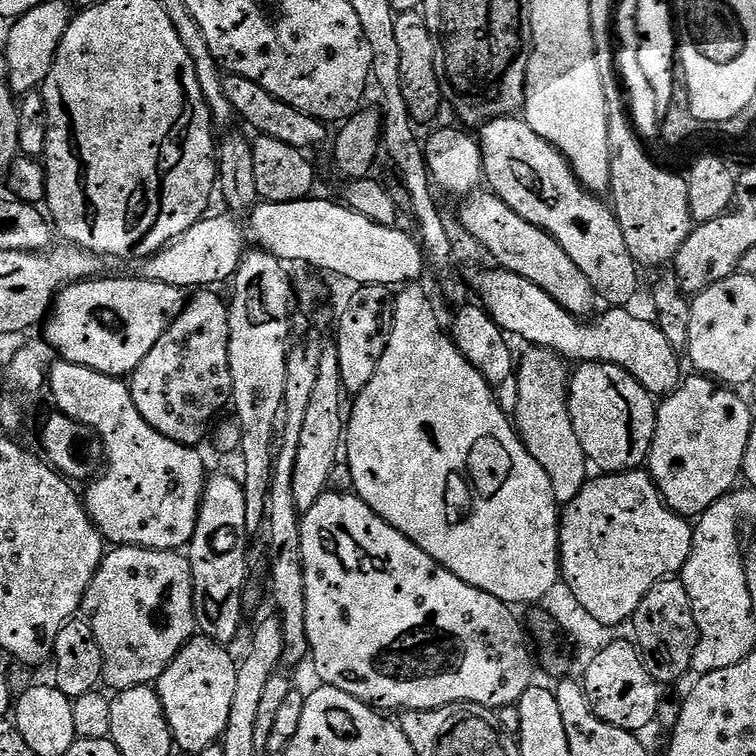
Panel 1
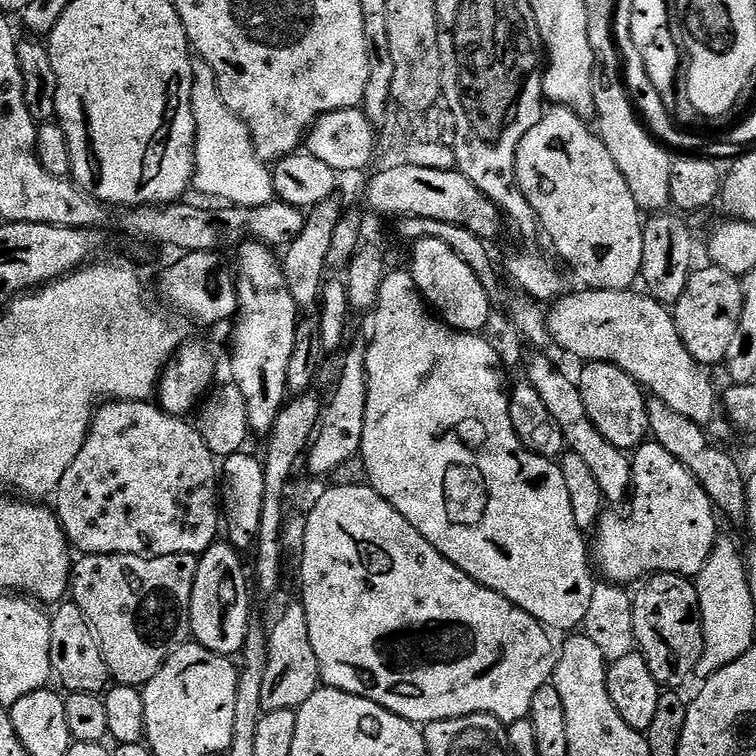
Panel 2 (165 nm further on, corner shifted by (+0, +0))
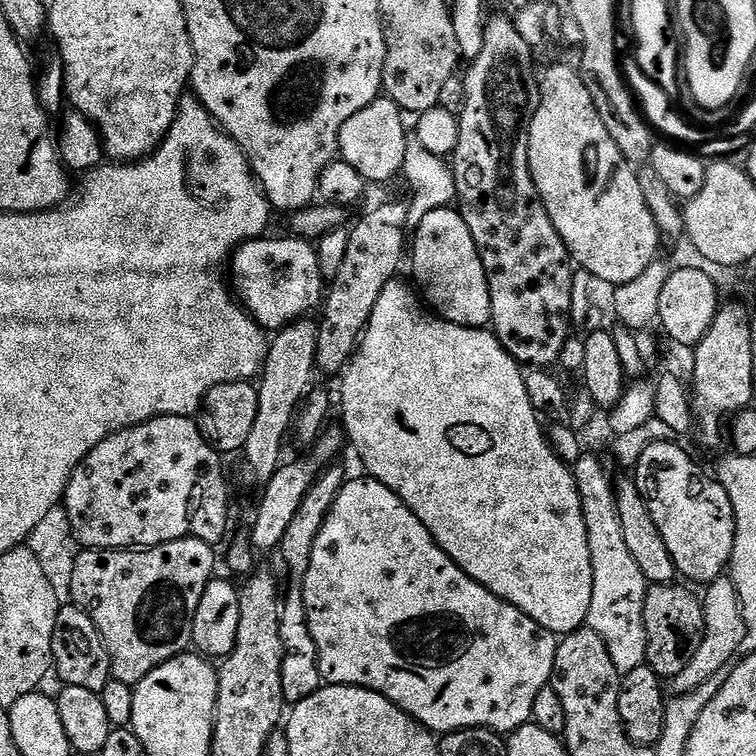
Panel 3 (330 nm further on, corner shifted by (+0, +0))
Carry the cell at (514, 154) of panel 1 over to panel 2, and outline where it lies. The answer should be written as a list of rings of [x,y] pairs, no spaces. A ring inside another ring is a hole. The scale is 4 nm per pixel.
[[[552,106],[522,138],[516,155],[516,184],[534,210],[542,232],[552,239],[556,252],[572,267],[572,272],[589,289],[628,290],[640,280],[642,266],[642,209],[634,202],[622,170],[614,166],[610,150],[601,142],[589,121],[568,108]]]

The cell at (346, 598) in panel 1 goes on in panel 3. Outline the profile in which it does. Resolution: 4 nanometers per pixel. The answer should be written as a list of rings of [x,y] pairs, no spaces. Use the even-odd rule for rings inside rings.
[[[371,478],[349,479],[338,494],[314,550],[310,554],[310,570],[304,579],[304,601],[310,634],[316,643],[316,653],[320,659],[320,678],[325,685],[349,684],[355,688],[368,688],[382,694],[394,702],[408,716],[423,724],[433,734],[457,732],[460,728],[491,728],[497,734],[511,734],[532,720],[534,698],[538,690],[549,687],[558,637],[555,632],[547,632],[538,622],[534,622],[522,610],[499,600],[490,590],[486,590],[476,580],[471,580],[434,542],[430,530],[418,522],[416,515],[382,482]]]

